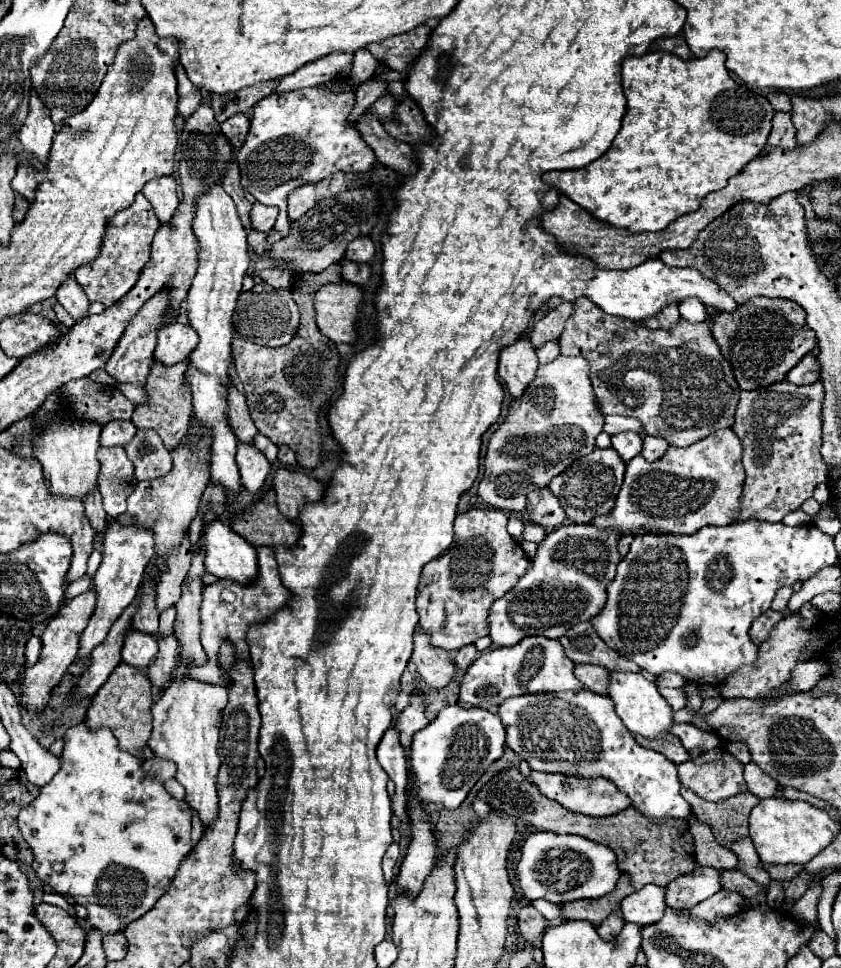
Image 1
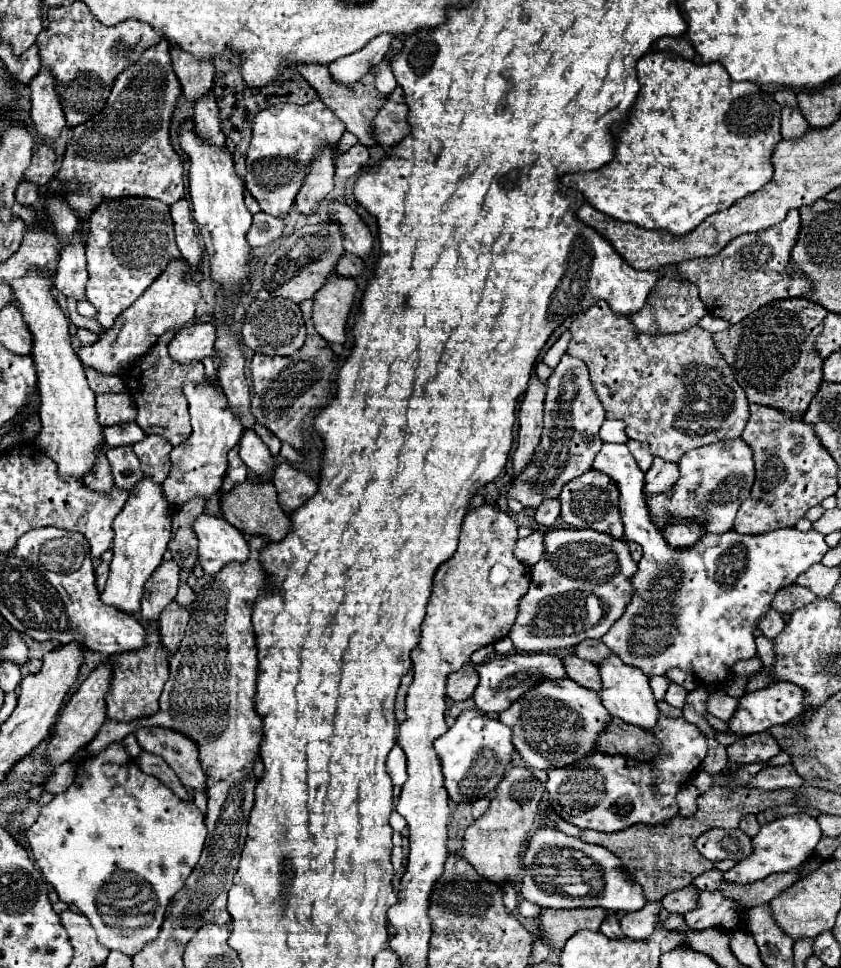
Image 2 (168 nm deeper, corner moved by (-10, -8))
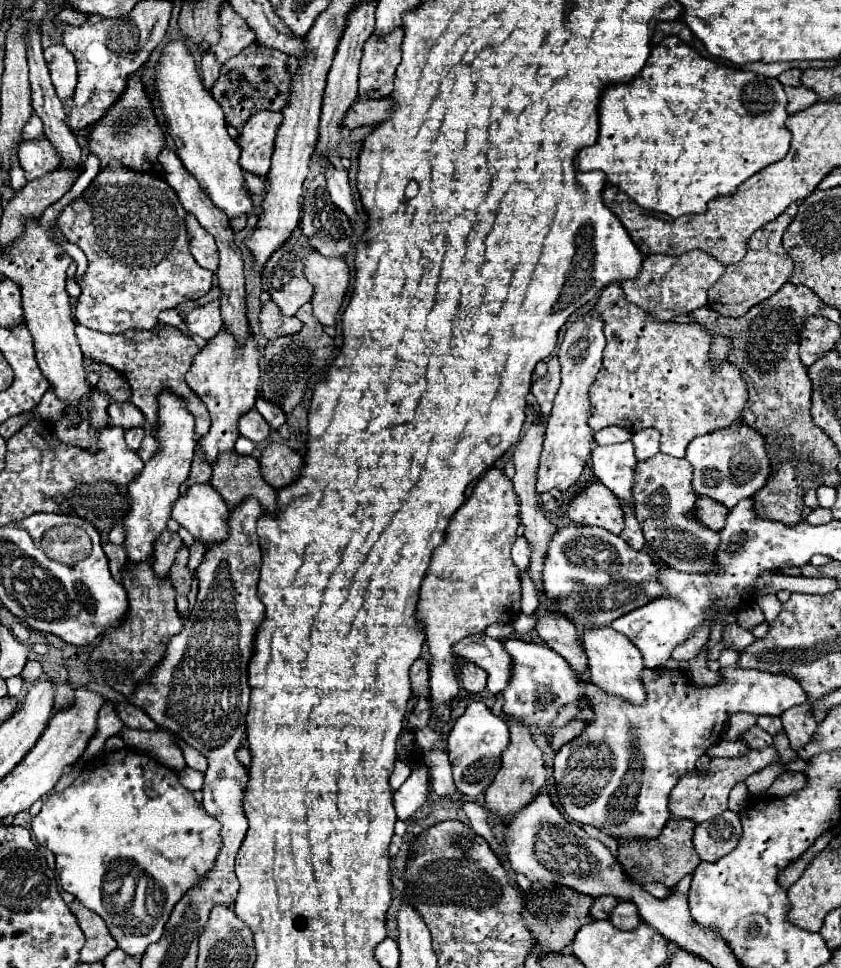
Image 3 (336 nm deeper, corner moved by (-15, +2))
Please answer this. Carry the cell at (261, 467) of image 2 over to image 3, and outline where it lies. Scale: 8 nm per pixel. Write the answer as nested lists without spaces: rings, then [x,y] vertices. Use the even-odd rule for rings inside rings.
[[[251,409],[247,415],[239,419],[239,431],[253,443],[263,443],[269,437],[269,425],[255,409]]]

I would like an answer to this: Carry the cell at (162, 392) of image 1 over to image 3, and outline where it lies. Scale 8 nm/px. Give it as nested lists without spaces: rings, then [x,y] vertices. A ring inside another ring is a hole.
[[[77,325],[75,333],[79,337],[81,351],[85,353],[87,359],[91,357],[95,361],[107,363],[113,369],[121,371],[121,375],[127,379],[127,383],[131,387],[131,403],[143,411],[147,423],[153,429],[159,427],[159,419],[157,419],[159,401],[157,399],[163,391],[171,391],[171,393],[181,395],[189,413],[195,417],[195,433],[201,437],[209,431],[211,423],[209,423],[207,407],[199,401],[199,397],[185,383],[185,373],[189,371],[195,355],[199,353],[199,347],[195,345],[195,341],[187,333],[179,331],[177,327],[165,325],[153,339],[143,341],[143,343],[133,343],[133,341],[125,339],[123,335],[107,335],[107,333],[95,331],[95,329],[87,329],[83,325]]]

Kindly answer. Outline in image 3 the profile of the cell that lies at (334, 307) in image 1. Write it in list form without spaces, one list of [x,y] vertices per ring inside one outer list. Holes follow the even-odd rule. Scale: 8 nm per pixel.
[[[311,251],[305,261],[305,277],[315,287],[313,315],[321,325],[335,325],[349,287],[349,265],[343,259],[329,259]]]

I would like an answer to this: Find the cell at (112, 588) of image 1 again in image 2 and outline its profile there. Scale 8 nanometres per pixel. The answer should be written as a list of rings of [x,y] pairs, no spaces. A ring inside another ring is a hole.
[[[144,477],[144,481],[134,485],[124,509],[114,517],[112,523],[114,557],[110,563],[110,577],[102,593],[102,601],[106,605],[114,605],[130,615],[138,613],[140,599],[144,593],[144,583],[162,563],[162,555],[168,547],[170,521],[172,521],[172,507],[164,497],[162,485],[154,483],[150,477]]]

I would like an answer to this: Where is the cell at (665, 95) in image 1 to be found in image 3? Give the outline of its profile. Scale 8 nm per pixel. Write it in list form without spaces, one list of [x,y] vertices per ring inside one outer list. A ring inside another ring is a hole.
[[[675,35],[665,37],[657,47],[651,49],[651,55],[649,55],[645,67],[641,69],[641,73],[637,75],[637,79],[633,79],[631,83],[607,87],[603,91],[601,103],[599,103],[599,139],[593,147],[585,147],[579,151],[579,155],[575,159],[575,169],[577,171],[603,171],[609,185],[625,191],[629,199],[633,199],[639,207],[643,207],[647,211],[667,213],[675,219],[681,215],[699,215],[699,213],[707,211],[709,201],[717,199],[719,195],[723,195],[723,197],[733,195],[745,179],[753,177],[767,165],[781,161],[789,153],[791,133],[785,127],[785,121],[789,117],[785,111],[785,105],[787,105],[787,97],[783,91],[783,85],[777,79],[765,77],[763,81],[759,81],[759,77],[753,71],[743,71],[743,69],[737,69],[731,65],[717,63],[713,59],[705,59],[697,51],[693,51],[687,43],[683,43],[679,37],[675,37]]]

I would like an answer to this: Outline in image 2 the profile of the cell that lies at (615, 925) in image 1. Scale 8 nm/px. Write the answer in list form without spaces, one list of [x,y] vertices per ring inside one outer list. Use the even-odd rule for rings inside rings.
[[[608,915],[606,921],[600,925],[600,931],[602,931],[606,937],[610,937],[610,939],[620,939],[620,937],[624,937],[616,915]]]

